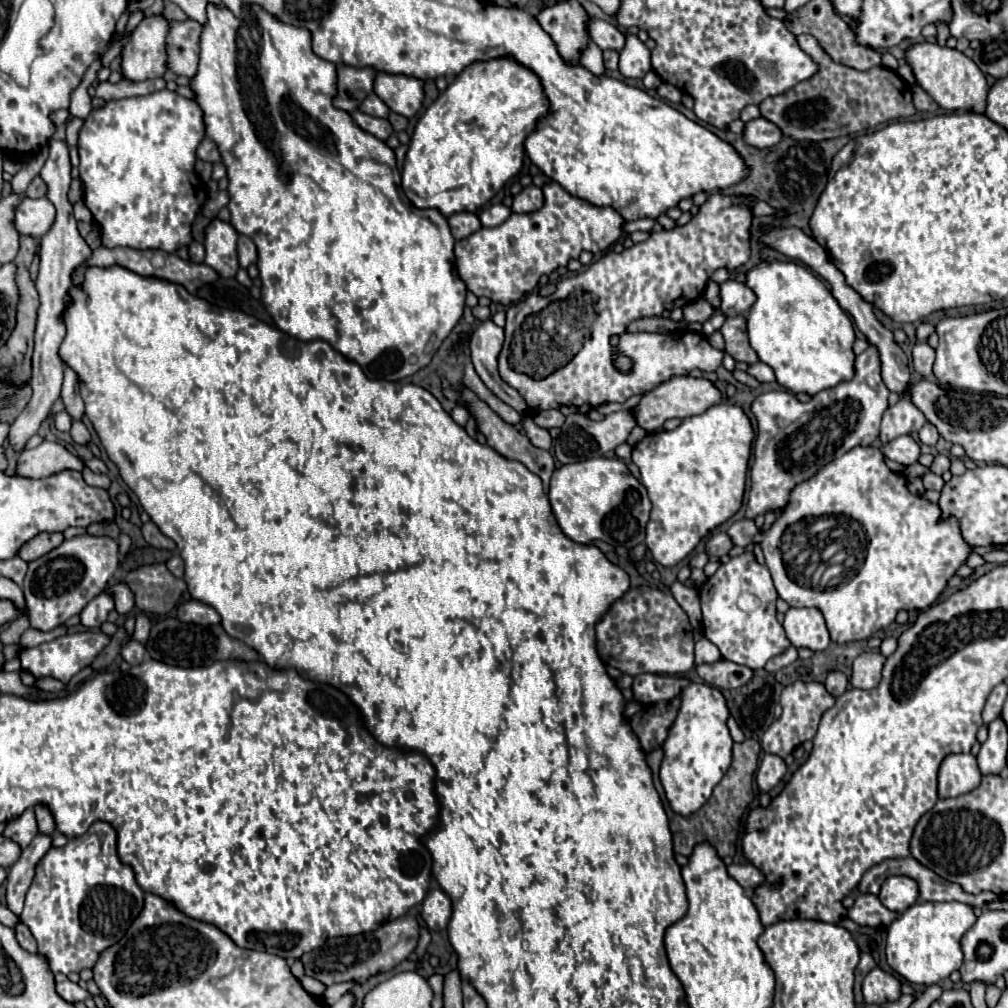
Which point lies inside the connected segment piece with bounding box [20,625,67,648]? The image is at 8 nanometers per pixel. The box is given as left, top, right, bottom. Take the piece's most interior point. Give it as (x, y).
(32, 637)

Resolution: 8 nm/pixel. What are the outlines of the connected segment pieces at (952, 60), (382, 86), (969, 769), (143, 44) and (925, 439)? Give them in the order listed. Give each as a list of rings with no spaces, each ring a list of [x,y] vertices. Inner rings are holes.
[[[919,42],[911,44],[905,50],[905,60],[913,70],[917,84],[943,108],[943,110],[973,110],[985,112],[987,102],[987,80],[985,74],[977,68],[977,64],[967,58],[963,52],[939,46],[935,42]]]
[[[379,72],[375,78],[375,94],[393,112],[411,118],[423,104],[423,82],[405,74]]]
[[[949,754],[939,768],[939,798],[955,798],[981,784],[981,772],[973,754]]]
[[[149,16],[137,26],[125,44],[121,56],[121,72],[133,82],[161,78],[167,70],[165,38],[169,24],[163,16]]]
[[[927,422],[927,424],[919,430],[919,440],[921,440],[923,444],[929,444],[929,446],[937,444],[937,440],[939,440],[939,432],[937,432],[937,428],[935,428],[933,424]]]

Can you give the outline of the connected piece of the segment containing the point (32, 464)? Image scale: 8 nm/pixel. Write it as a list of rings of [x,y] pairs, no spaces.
[[[41,442],[37,448],[19,454],[15,474],[23,478],[47,478],[61,470],[83,472],[83,462],[57,442]]]

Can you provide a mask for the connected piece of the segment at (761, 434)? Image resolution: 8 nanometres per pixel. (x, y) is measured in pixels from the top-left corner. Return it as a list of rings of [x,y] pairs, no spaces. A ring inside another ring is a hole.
[[[875,346],[857,356],[853,380],[823,390],[805,404],[787,390],[761,394],[751,408],[757,418],[757,440],[745,518],[755,520],[769,510],[783,510],[797,484],[809,480],[825,464],[851,448],[869,446],[877,440],[887,398],[889,390],[881,380],[881,360]]]

